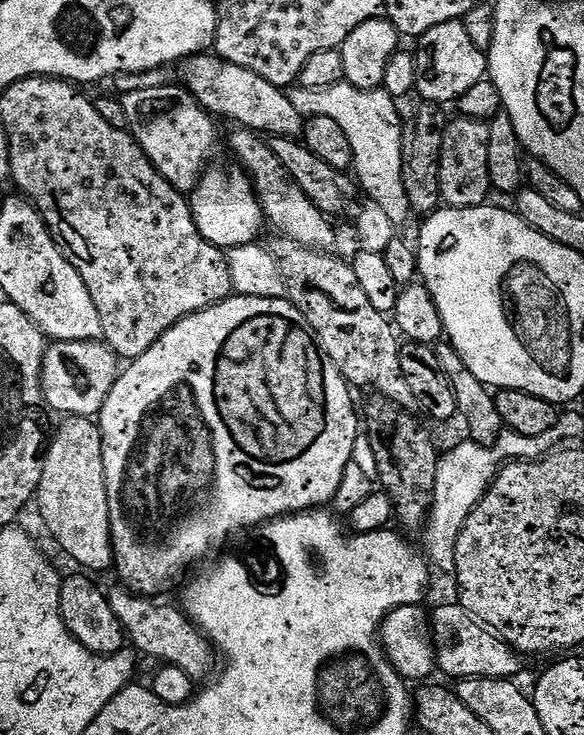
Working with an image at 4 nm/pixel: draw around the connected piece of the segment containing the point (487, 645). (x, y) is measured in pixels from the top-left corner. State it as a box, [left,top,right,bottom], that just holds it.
[430,604,521,681]

